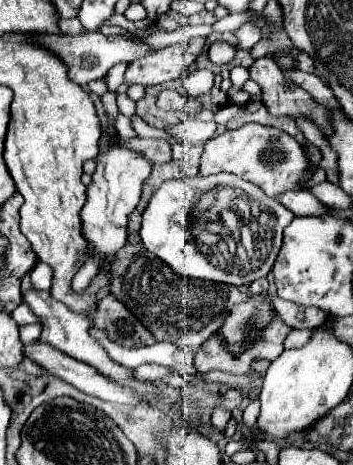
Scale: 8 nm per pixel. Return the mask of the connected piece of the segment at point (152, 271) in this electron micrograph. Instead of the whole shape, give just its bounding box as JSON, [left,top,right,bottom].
[110,161,248,351]

